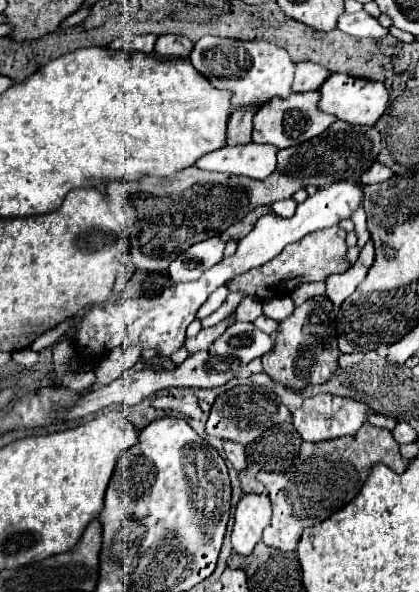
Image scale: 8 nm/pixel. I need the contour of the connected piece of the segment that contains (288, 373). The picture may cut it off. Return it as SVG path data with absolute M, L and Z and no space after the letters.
M309 298L301 306L295 306L293 314L279 322L271 338L273 348L263 356L263 370L275 382L299 392L309 384L323 384L323 380L333 376L339 350L335 336L335 310L329 298Z

